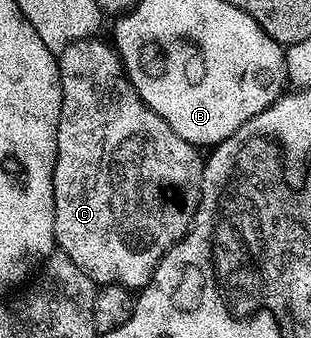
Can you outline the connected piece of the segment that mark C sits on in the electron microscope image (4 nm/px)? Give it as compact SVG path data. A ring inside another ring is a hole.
M101 38L80 40L67 46L67 50L63 50L59 54L57 61L61 79L61 113L59 114L59 134L57 135L57 157L53 163L56 247L63 254L67 254L67 258L71 258L71 262L75 262L75 266L79 266L79 270L83 270L83 274L90 276L94 284L98 286L122 284L124 288L140 290L155 274L155 266L159 266L159 262L165 257L167 250L171 250L171 246L175 246L187 234L195 210L199 206L201 179L205 166L202 153L197 153L200 151L194 145L179 138L179 134L175 134L175 130L171 130L171 126L167 126L167 122L163 122L163 118L159 118L159 114L155 114L155 110L151 110L145 105L143 98L139 98L135 86L125 74L125 67L121 64L116 51L106 41L105 44Z

